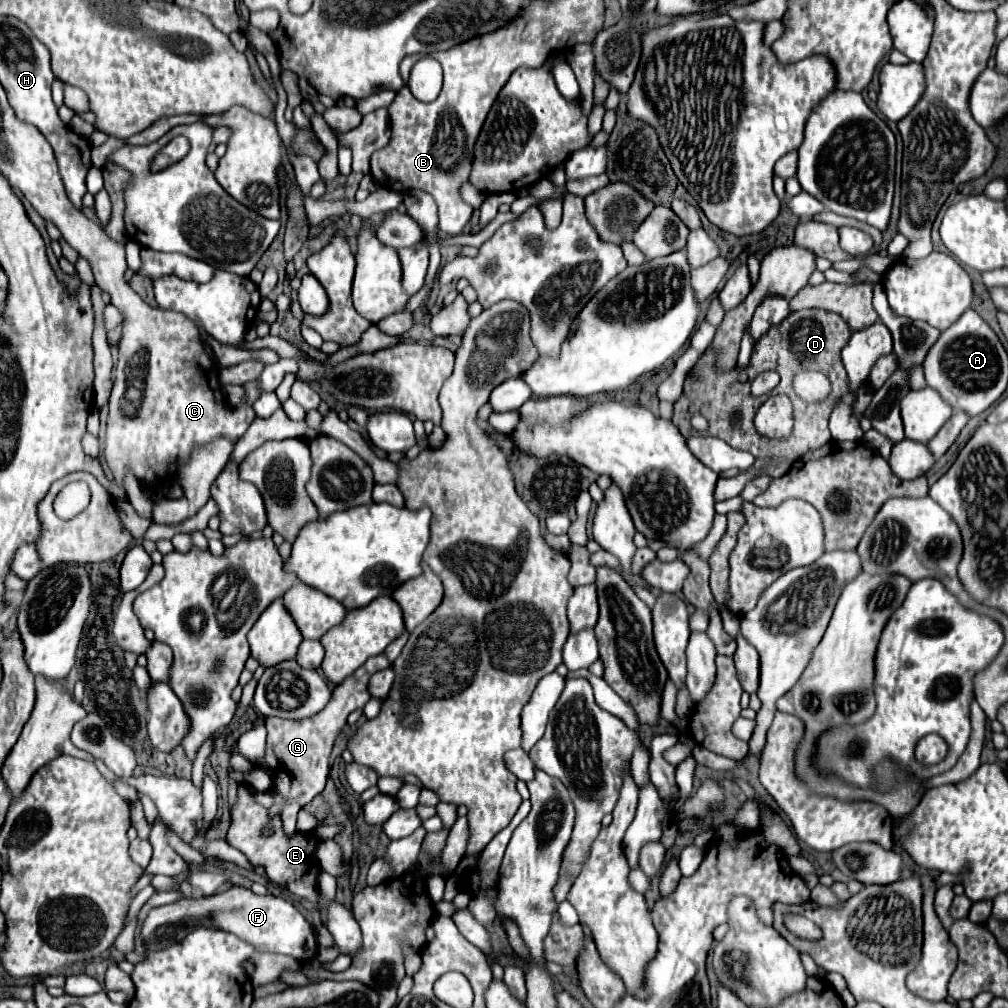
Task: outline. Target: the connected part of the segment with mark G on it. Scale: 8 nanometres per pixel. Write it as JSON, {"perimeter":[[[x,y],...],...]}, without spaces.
{"perimeter":[[[380,653],[380,657],[370,657],[356,673],[352,673],[352,677],[346,677],[340,685],[336,685],[330,703],[312,717],[306,717],[300,721],[294,721],[294,719],[290,721],[290,719],[280,719],[280,717],[266,719],[266,729],[268,729],[266,757],[262,763],[258,763],[258,767],[268,771],[274,781],[272,795],[276,797],[276,805],[270,809],[272,815],[280,815],[284,797],[292,797],[304,807],[324,789],[326,777],[328,777],[328,757],[330,757],[336,735],[346,725],[346,717],[354,709],[362,709],[366,701],[370,699],[368,679],[372,677],[372,673],[382,671],[388,665],[390,661],[384,657],[384,653]]]}

